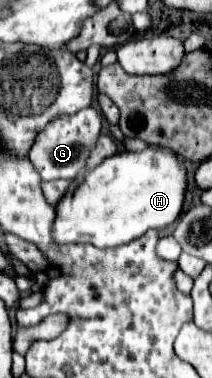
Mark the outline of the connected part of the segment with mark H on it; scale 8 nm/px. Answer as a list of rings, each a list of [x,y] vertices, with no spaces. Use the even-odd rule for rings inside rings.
[[[145,147],[139,153],[119,151],[87,173],[81,183],[73,183],[71,195],[57,207],[55,243],[91,243],[107,249],[127,245],[147,229],[161,229],[177,221],[187,193],[187,167],[171,149]]]

